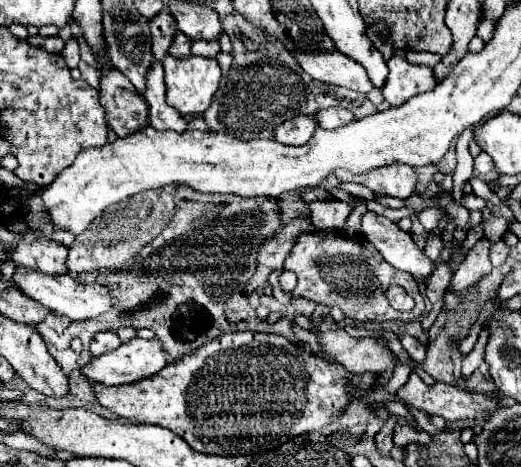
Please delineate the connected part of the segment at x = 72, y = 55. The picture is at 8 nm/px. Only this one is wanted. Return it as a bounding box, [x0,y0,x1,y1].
[63,38,79,69]

